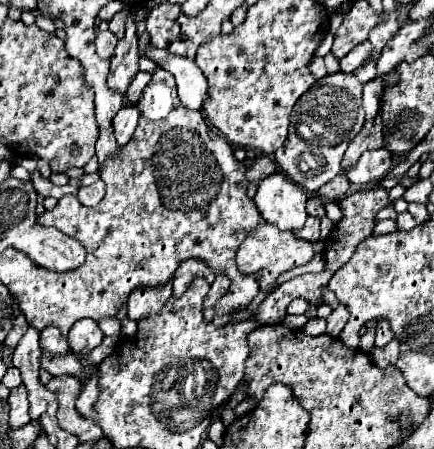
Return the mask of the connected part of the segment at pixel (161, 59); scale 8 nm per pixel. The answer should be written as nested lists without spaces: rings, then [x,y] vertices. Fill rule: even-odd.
[[[150,47],[146,51],[146,55],[158,67],[162,67],[174,75],[176,87],[178,87],[178,97],[180,97],[182,105],[186,109],[200,111],[206,101],[206,93],[208,93],[208,81],[202,75],[200,67],[192,59],[170,55],[170,53],[166,53],[162,49],[154,49],[154,47]]]

